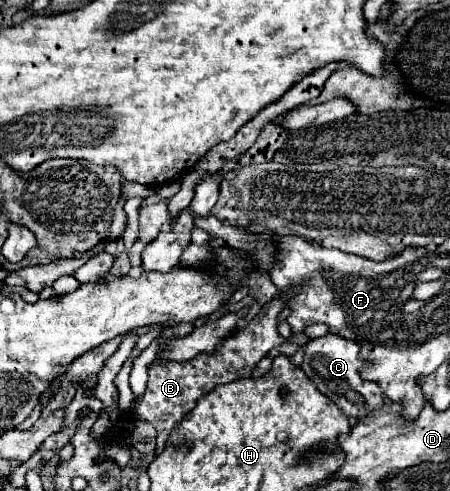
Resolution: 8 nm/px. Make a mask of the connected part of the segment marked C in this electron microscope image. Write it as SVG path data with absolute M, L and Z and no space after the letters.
M334 334L314 338L304 346L304 360L302 370L310 378L310 382L326 394L332 402L338 402L338 408L352 420L358 422L362 416L366 416L370 410L382 406L386 402L382 388L376 382L368 382L360 376L360 368L364 366L364 360L358 356L358 344L346 338L338 338Z

